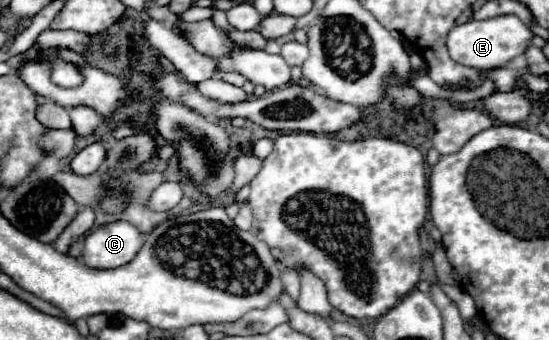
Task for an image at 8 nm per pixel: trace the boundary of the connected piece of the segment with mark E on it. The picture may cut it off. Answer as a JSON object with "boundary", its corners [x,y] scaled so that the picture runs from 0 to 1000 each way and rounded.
{"boundary":[[[905,47],[876,65],[854,59],[847,71],[829,76],[818,94],[814,147],[818,147],[818,165],[843,194],[854,194],[865,206],[894,206],[894,200],[920,194],[938,165],[953,159],[956,141],[964,135],[967,106],[971,94],[942,47]]]}

